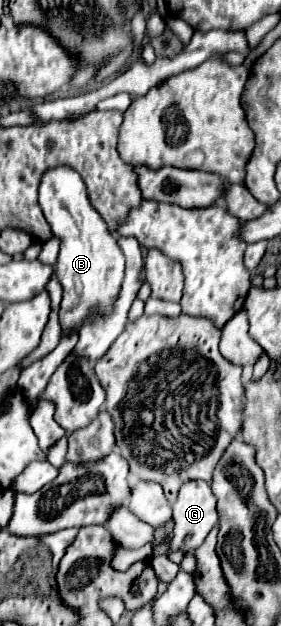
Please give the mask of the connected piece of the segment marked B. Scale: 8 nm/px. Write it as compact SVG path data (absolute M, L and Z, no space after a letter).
M58 165L54 169L44 171L44 175L40 179L40 187L38 187L38 203L42 207L42 213L48 221L48 225L50 225L52 235L60 239L60 255L58 255L58 261L56 261L54 269L58 273L58 279L60 279L62 287L64 287L64 297L62 297L62 305L60 305L60 325L68 333L70 329L82 325L82 321L88 317L90 309L94 309L94 307L98 307L100 311L110 309L110 305L114 303L114 297L118 295L118 289L122 285L124 253L118 245L118 237L108 231L106 221L92 207L92 203L88 199L86 185L84 185L82 177L72 167Z

